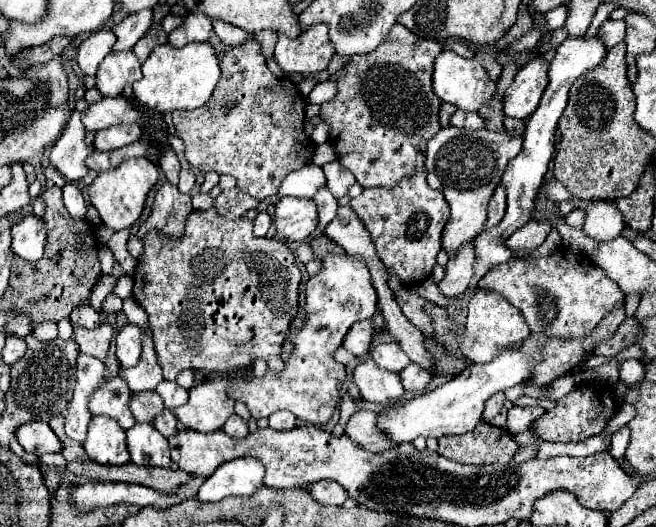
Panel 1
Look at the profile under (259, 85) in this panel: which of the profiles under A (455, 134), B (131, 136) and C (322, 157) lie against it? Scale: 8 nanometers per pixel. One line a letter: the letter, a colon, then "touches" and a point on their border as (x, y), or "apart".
A: apart
B: apart
C: touches (312, 154)

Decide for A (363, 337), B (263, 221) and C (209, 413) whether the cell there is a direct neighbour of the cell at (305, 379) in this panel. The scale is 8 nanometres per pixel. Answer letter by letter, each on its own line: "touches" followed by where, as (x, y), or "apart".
A: touches (351, 326)
B: apart
C: touches (228, 389)

